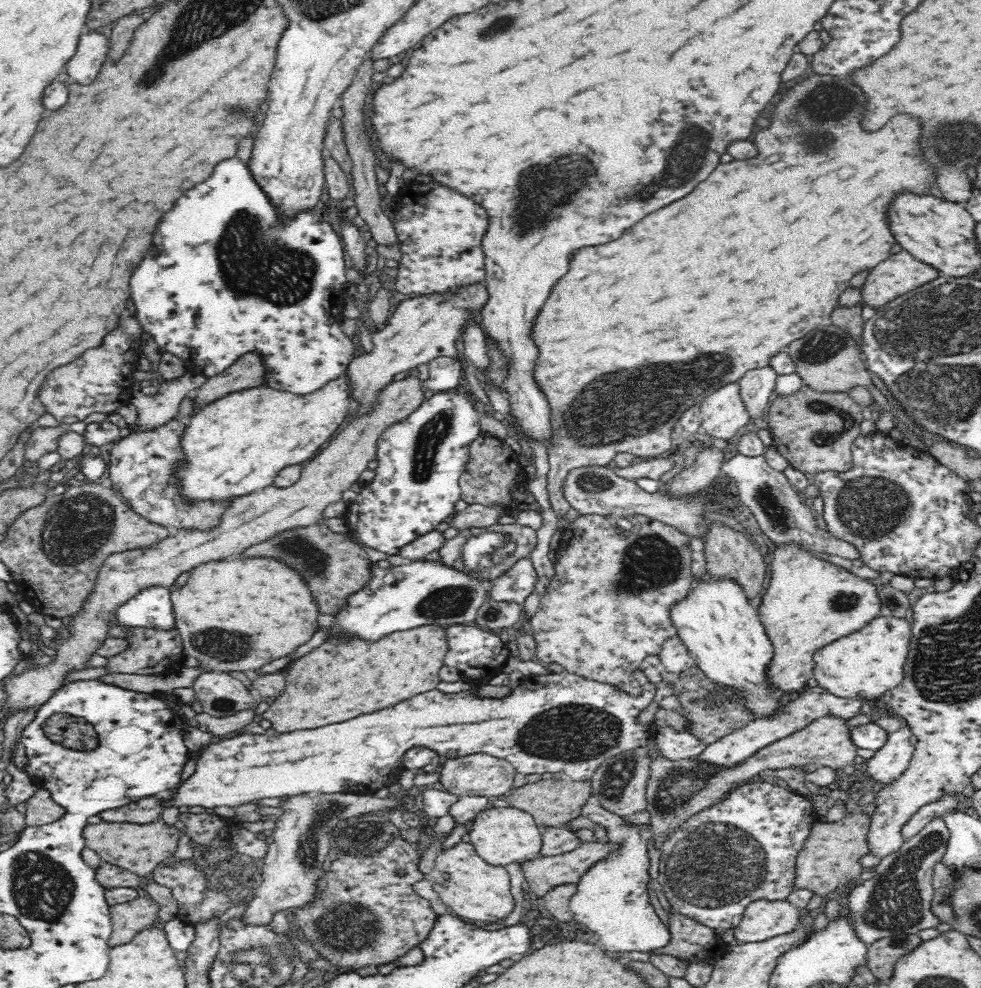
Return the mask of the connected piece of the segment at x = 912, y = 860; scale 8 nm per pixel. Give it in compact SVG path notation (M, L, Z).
M932 818L916 836L904 841L900 850L882 857L879 864L869 868L870 880L861 881L861 885L854 887L847 894L846 903L849 904L849 912L852 913L852 923L855 926L857 936L868 945L886 936L894 936L896 933L906 935L918 935L919 930L934 928L940 923L940 919L932 913L931 902L934 898L932 887L933 868L941 862L945 855L950 831L943 818Z

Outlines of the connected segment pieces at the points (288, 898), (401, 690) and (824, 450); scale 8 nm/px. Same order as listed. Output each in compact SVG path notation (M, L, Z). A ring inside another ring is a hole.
M358 792L301 793L279 799L281 803L278 807L282 809L282 813L274 820L273 834L268 840L269 849L262 859L262 882L250 890L250 902L242 914L245 924L248 925L270 924L276 912L306 907L320 894L316 884L324 875L326 856L330 852L330 839L338 823L362 813L401 806L394 796L383 799L370 793Z
M436 624L417 627L410 631L394 632L386 636L386 640L378 640L378 644L362 644L360 640L346 640L346 644L326 642L320 648L312 650L310 654L290 664L290 668L287 668L288 672L284 674L286 688L273 704L269 705L263 713L263 718L268 718L272 722L272 732L282 733L320 728L326 724L350 720L360 714L378 712L410 696L436 689L436 685L440 683L438 673L443 667L447 649L446 627ZM302 676L312 676L312 678L308 678L310 682L304 684Z
M806 384L800 391L789 396L773 396L765 408L765 416L773 439L772 446L780 452L789 464L804 473L816 474L826 472L848 471L853 466L852 447L860 434L863 421L863 408L848 392L817 392Z

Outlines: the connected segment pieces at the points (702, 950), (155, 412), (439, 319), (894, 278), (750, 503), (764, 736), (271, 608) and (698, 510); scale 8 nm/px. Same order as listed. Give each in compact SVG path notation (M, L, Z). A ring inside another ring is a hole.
M671 908L664 909L668 914L668 931L671 934L670 944L650 954L670 955L686 961L686 966L694 963L712 963L723 957L729 947L716 934L714 928L706 927L697 920L687 918Z
M184 373L179 378L166 380L158 386L156 395L145 395L136 389L131 394L130 403L138 412L135 426L142 430L152 430L166 424L178 414L181 402L203 386L207 376L195 373Z
M485 280L463 286L450 293L431 293L420 295L401 302L392 317L385 323L384 330L372 330L372 351L350 361L347 368L349 395L352 410L347 421L355 414L366 413L375 408L376 396L399 372L410 371L420 364L429 363L435 358L458 357L456 338L461 335L462 327L474 314L479 314L488 300Z
M906 250L874 266L869 274L861 287L863 304L868 307L881 307L943 275L929 264L911 256Z
M764 446L764 455L755 457L739 452L727 462L724 461L722 465L722 470L726 472L728 478L733 480L739 502L748 510L750 516L754 516L761 532L776 545L776 548L783 549L790 545L794 547L796 542L798 546L822 556L834 555L850 560L858 558L858 551L854 545L838 540L818 527L817 515L814 516L810 506L800 500L785 474L769 466L765 457L765 452L769 448L770 446Z
M818 685L815 687L805 688L800 692L797 699L790 701L784 708L782 708L776 715L769 718L755 718L750 724L744 728L739 728L736 732L731 733L730 736L723 737L722 740L715 741L707 746L699 756L699 762L707 763L708 766L736 767L737 764L744 763L747 759L758 752L758 750L773 744L774 742L788 738L796 732L800 732L811 721L818 720L819 717L835 716L841 717L844 720L850 720L857 714L860 714L861 703L858 699L843 699L830 694Z
M228 558L218 561L210 561L208 564L201 564L198 568L194 568L190 572L190 578L188 578L188 584L182 586L179 590L171 592L171 601L174 610L174 617L176 619L177 630L180 632L181 640L183 641L183 654L191 655L198 661L198 666L192 666L192 668L182 668L178 674L174 674L174 678L157 678L156 675L140 675L140 674L118 674L112 673L108 676L102 676L100 681L104 683L113 684L116 686L121 686L122 688L127 688L128 690L135 690L136 692L171 692L175 688L192 688L194 686L194 681L198 680L202 674L206 672L217 672L217 673L230 673L231 671L236 671L237 673L243 673L250 676L254 671L259 669L266 664L266 662L272 662L272 660L278 660L282 656L288 656L292 654L298 646L306 644L312 634L316 632L314 624L318 624L318 604L314 602L312 598L312 592L308 588L308 584L302 580L300 574L292 572L288 564L280 562L280 560L272 560L272 558L250 558L250 560L234 560L234 558Z
M607 466L573 468L562 482L562 495L579 515L602 515L605 518L613 516L622 524L632 520L635 515L650 516L651 519L661 520L678 528L688 536L704 536L708 530L708 520L704 518L704 514L710 500L702 496L696 496L694 500L668 499L659 491L650 494L637 485L636 480L624 479Z

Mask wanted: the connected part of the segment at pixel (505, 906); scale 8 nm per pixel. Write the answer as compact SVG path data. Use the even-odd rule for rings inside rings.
M467 839L440 852L434 862L434 874L440 874L446 880L443 884L431 880L434 892L442 902L452 909L461 919L476 922L498 922L510 914L515 907L514 897L510 893L510 878L504 867L488 864Z

